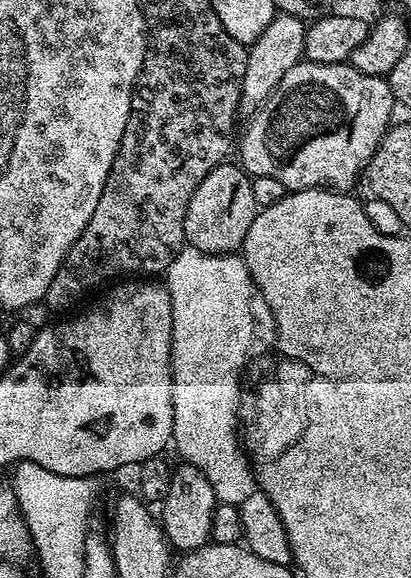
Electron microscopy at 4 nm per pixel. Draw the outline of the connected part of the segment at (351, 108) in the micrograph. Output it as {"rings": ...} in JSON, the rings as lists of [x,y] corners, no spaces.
{"rings":[[[301,62],[270,94],[268,101],[247,121],[244,141],[239,141],[239,163],[252,176],[265,176],[282,182],[288,192],[301,192],[307,188],[326,188],[347,193],[361,179],[370,158],[378,150],[382,138],[393,123],[392,87],[383,76],[362,74],[351,63],[314,64]]]}

